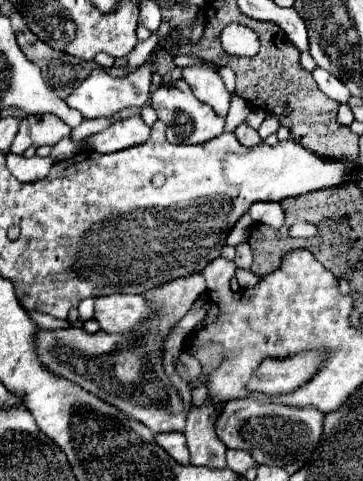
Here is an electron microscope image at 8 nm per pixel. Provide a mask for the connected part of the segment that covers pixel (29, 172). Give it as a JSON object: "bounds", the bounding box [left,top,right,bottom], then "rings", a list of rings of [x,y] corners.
{"bounds":[6,154,52,182],"rings":[[[6,154],[6,164],[10,174],[20,180],[20,182],[34,182],[34,180],[42,180],[48,176],[50,168],[52,168],[52,160],[50,158],[22,158],[18,154]]]}

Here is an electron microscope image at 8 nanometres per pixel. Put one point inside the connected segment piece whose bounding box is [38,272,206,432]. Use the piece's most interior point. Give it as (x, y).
(126, 370)

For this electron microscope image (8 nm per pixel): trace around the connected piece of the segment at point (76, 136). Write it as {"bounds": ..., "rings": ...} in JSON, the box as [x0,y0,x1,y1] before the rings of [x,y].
{"bounds":[70,116,116,142],"rings":[[[102,116],[102,118],[94,118],[94,120],[84,120],[78,128],[74,128],[74,130],[70,132],[70,140],[78,142],[78,140],[86,138],[88,134],[98,134],[98,132],[106,130],[112,122],[116,122],[116,116],[108,116],[108,118]]]}

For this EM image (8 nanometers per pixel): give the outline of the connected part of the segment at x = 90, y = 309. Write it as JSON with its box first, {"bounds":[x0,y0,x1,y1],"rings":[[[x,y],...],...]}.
{"bounds":[78,298,94,322],"rings":[[[94,298],[82,300],[82,304],[78,306],[78,314],[80,314],[80,320],[82,320],[82,322],[92,320],[92,314],[94,314]]]}

